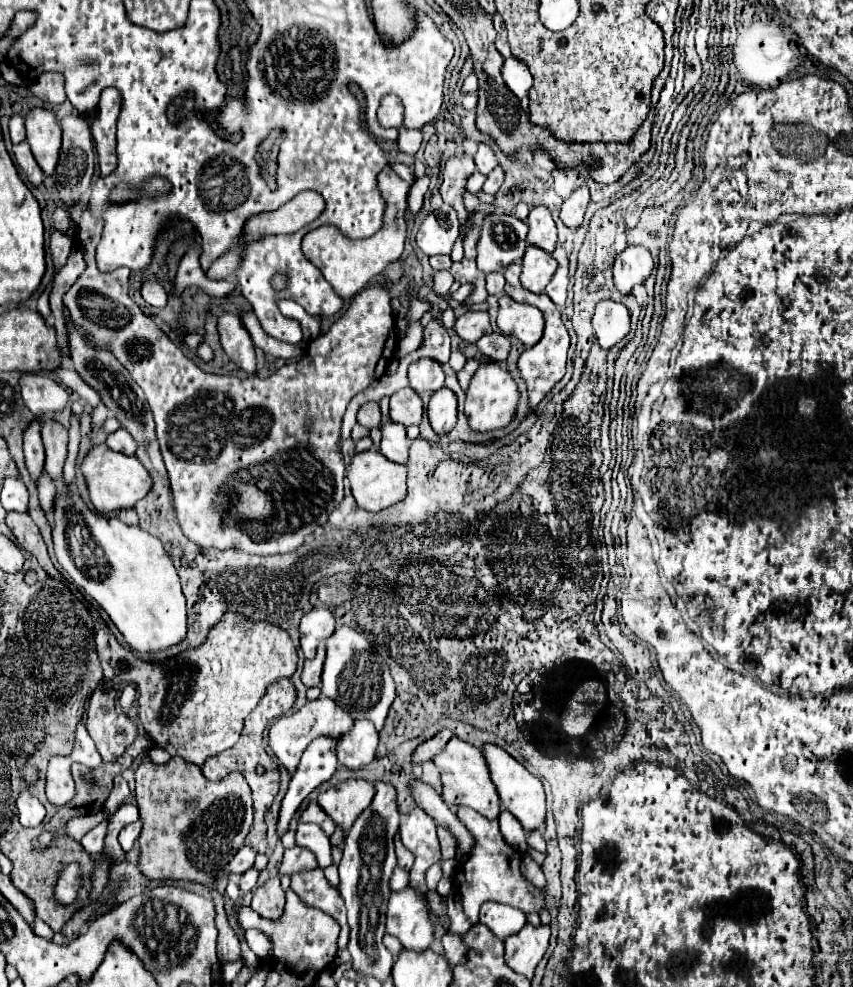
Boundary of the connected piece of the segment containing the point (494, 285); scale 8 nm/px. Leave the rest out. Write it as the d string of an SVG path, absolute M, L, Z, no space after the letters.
M488 273L486 275L486 291L488 295L502 295L504 293L504 273Z

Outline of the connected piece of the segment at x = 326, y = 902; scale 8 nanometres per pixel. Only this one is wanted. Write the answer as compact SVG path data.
M318 867L314 871L304 871L304 873L294 875L292 877L292 889L308 907L316 907L316 909L332 915L340 923L342 929L340 929L340 937L338 937L338 949L344 951L348 945L348 935L350 935L344 899L328 883L322 869Z

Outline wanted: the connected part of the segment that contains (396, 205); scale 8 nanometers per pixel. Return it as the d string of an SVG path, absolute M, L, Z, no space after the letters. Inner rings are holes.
M388 165L378 173L378 191L382 199L386 201L384 209L384 219L382 227L378 233L370 239L364 239L362 243L348 243L348 239L339 231L337 227L322 225L310 233L304 235L302 239L302 251L304 255L322 271L326 281L334 287L334 291L344 299L352 299L370 279L380 275L392 261L400 259L402 249L404 249L404 239L406 239L406 221L404 221L404 211L406 211L406 195L408 195L408 183L400 179Z

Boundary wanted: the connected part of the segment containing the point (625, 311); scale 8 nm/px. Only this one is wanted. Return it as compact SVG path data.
M612 299L600 301L596 305L592 327L598 343L604 349L610 349L630 331L630 309L624 303L614 303Z

